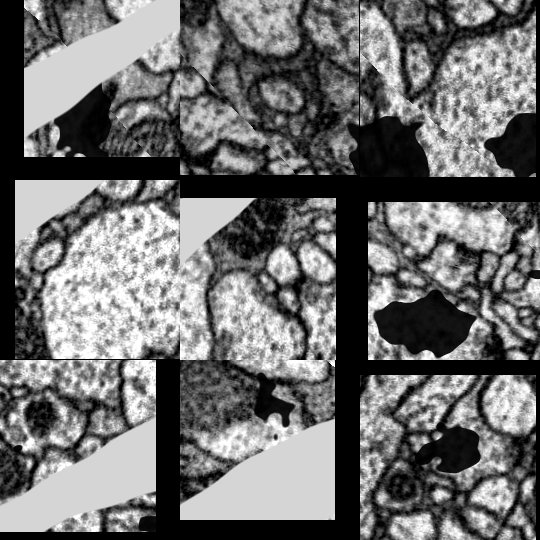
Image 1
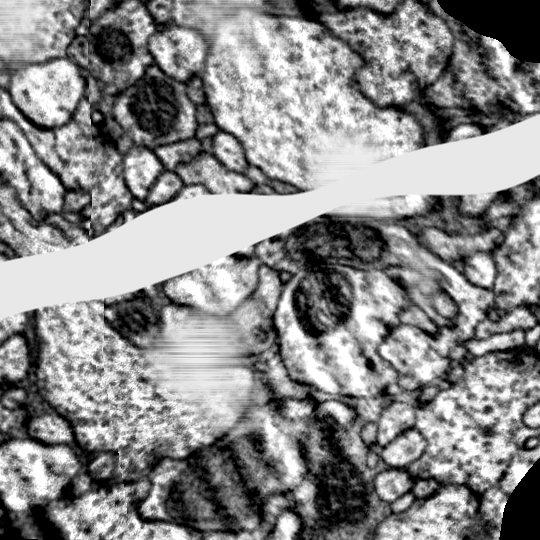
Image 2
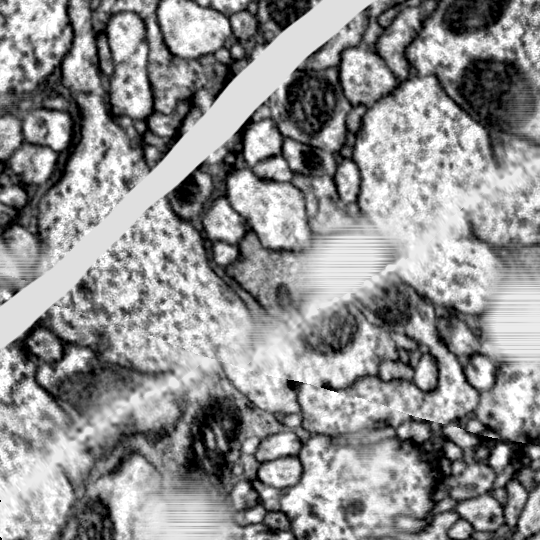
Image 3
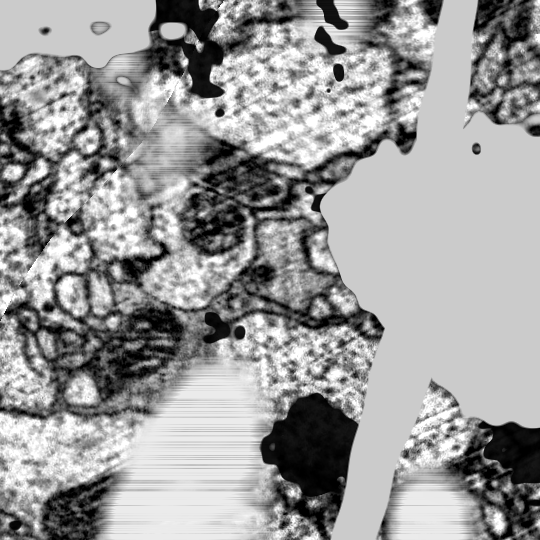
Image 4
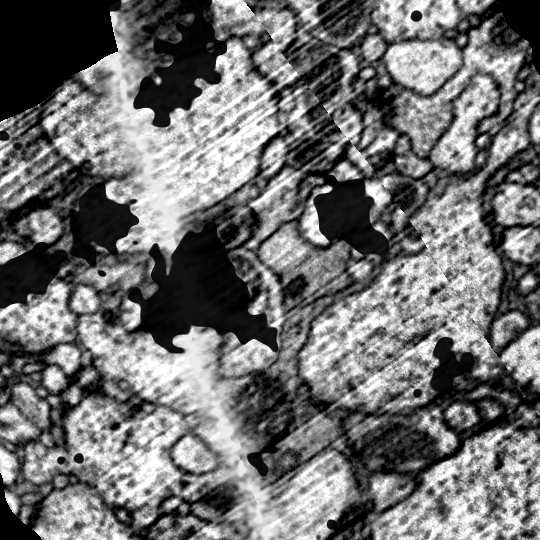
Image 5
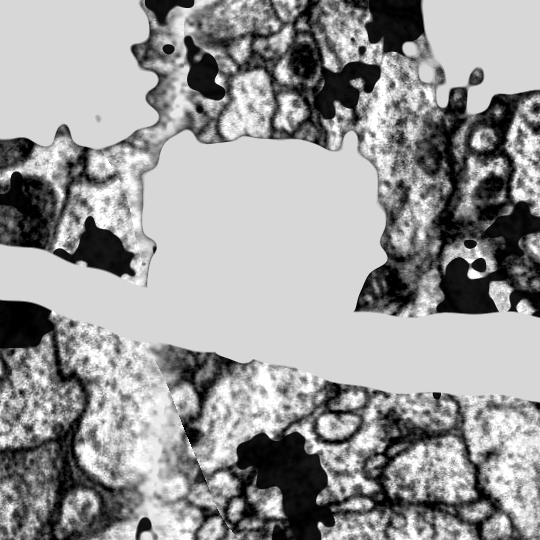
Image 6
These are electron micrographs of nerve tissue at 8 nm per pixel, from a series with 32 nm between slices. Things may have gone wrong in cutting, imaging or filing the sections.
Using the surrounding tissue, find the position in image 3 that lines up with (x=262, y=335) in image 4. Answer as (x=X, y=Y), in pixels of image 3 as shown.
(x=227, y=319)

